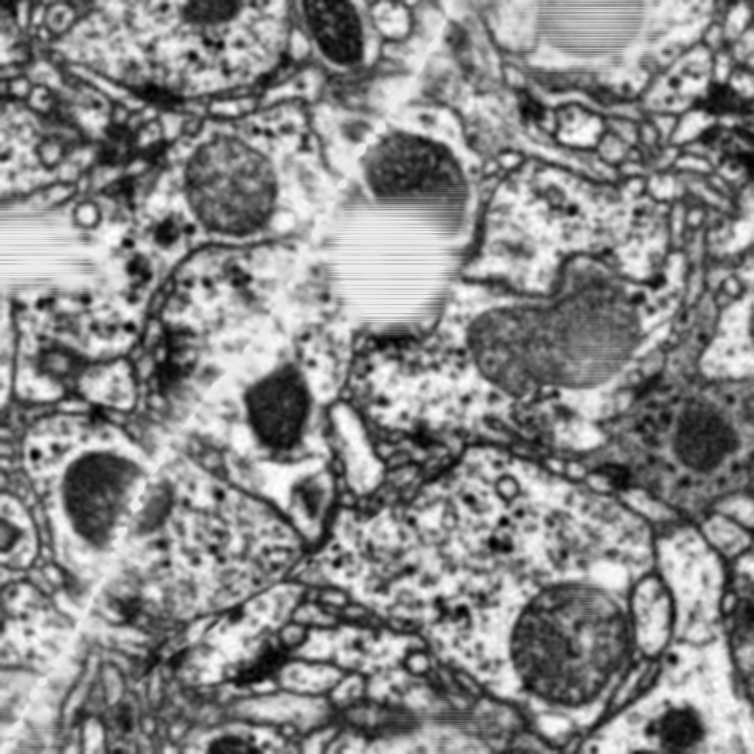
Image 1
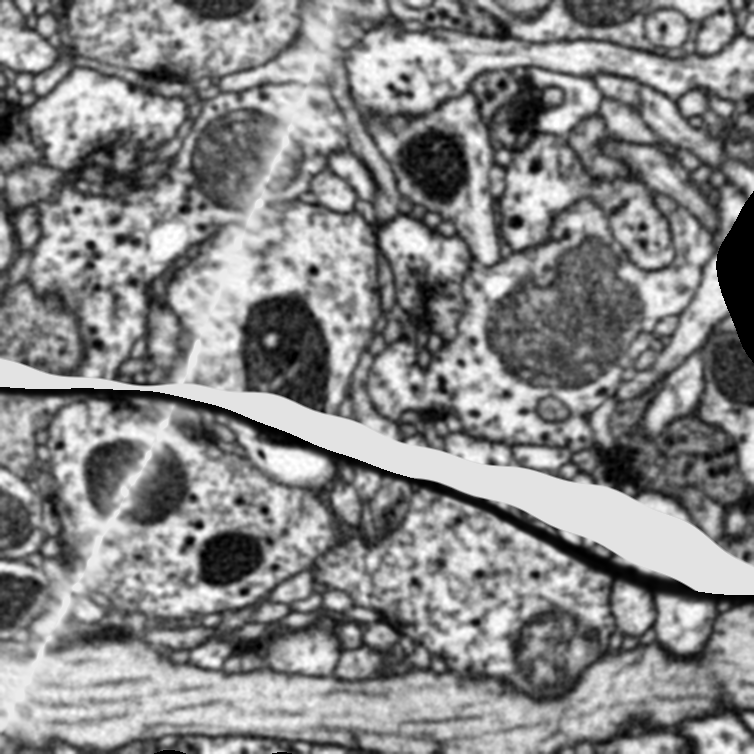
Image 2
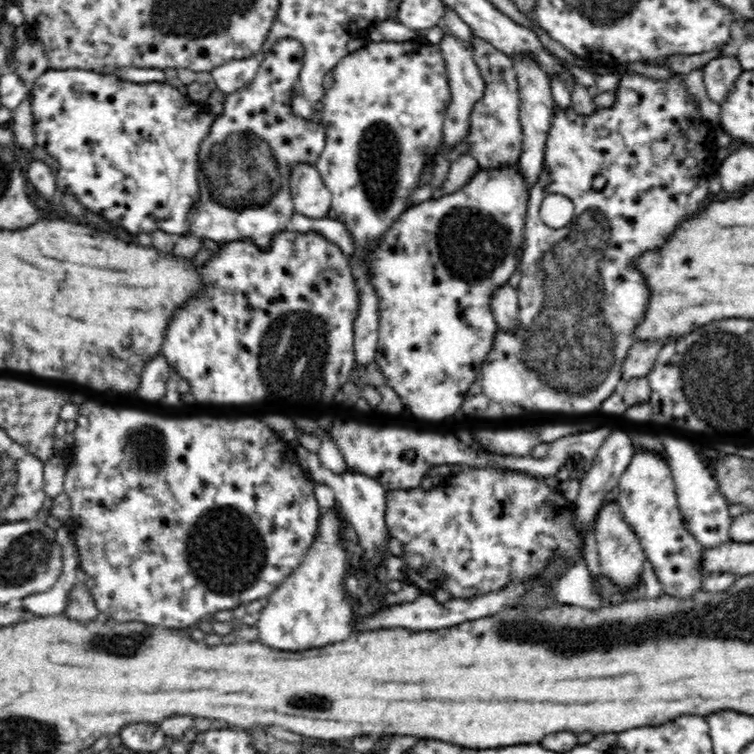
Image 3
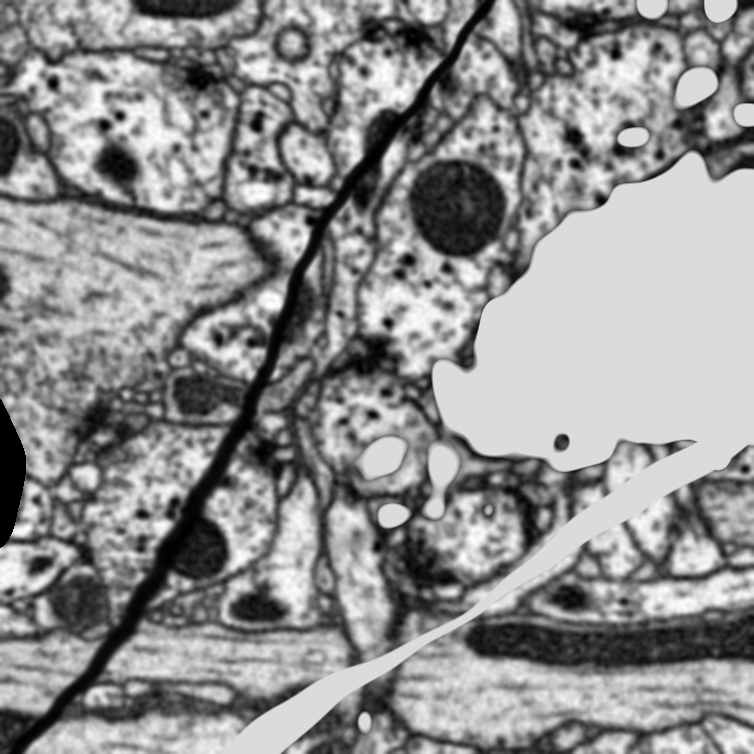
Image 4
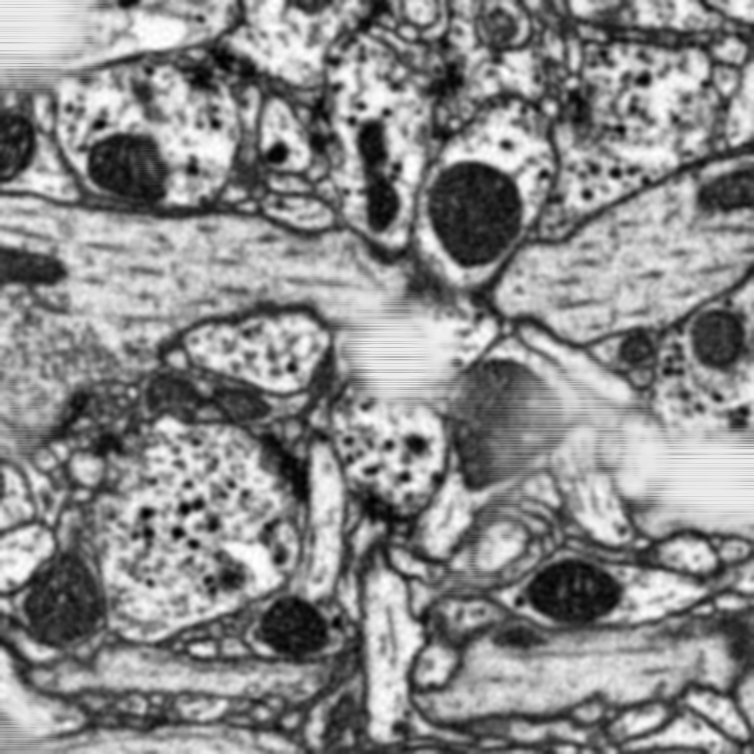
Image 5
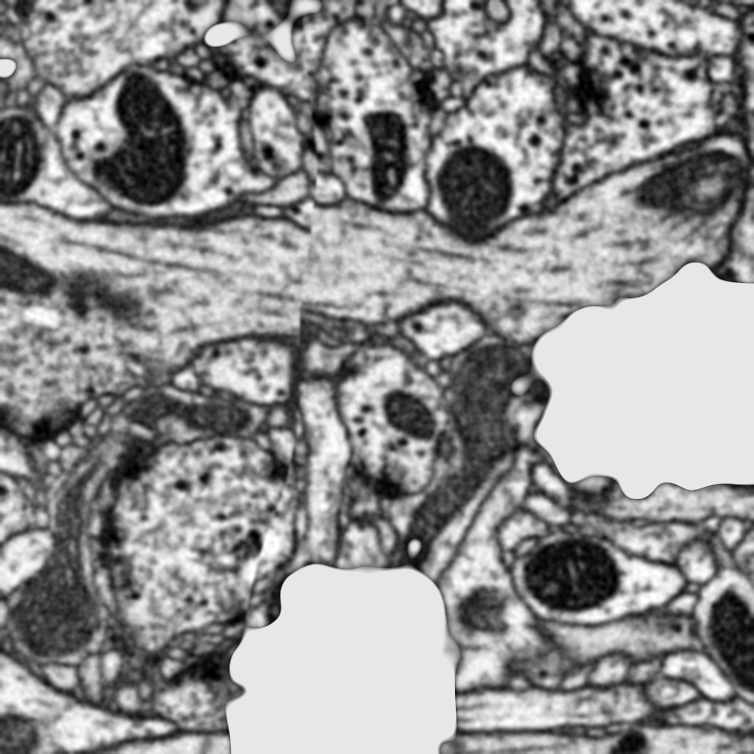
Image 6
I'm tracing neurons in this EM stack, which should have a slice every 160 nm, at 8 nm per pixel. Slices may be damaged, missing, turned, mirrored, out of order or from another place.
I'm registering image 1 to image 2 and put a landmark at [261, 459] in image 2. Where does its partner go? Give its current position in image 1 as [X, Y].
[250, 469]

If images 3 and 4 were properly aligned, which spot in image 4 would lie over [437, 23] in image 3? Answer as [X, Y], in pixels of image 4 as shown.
[445, 18]

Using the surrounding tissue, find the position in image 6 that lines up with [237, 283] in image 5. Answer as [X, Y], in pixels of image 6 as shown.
[236, 297]

